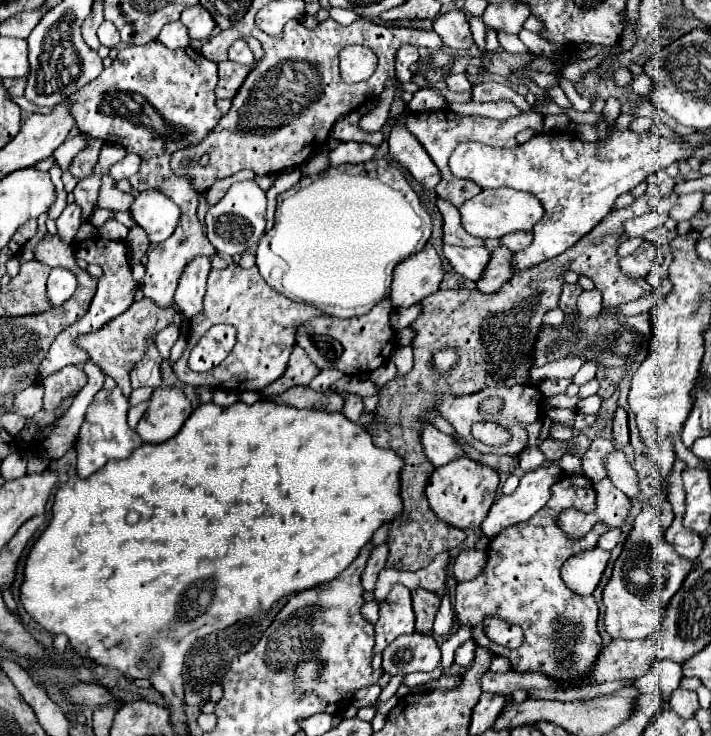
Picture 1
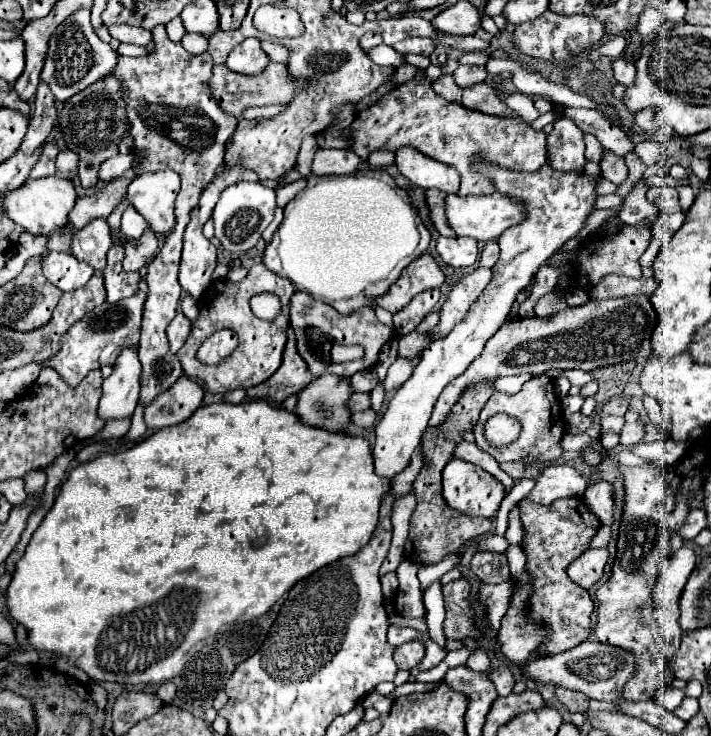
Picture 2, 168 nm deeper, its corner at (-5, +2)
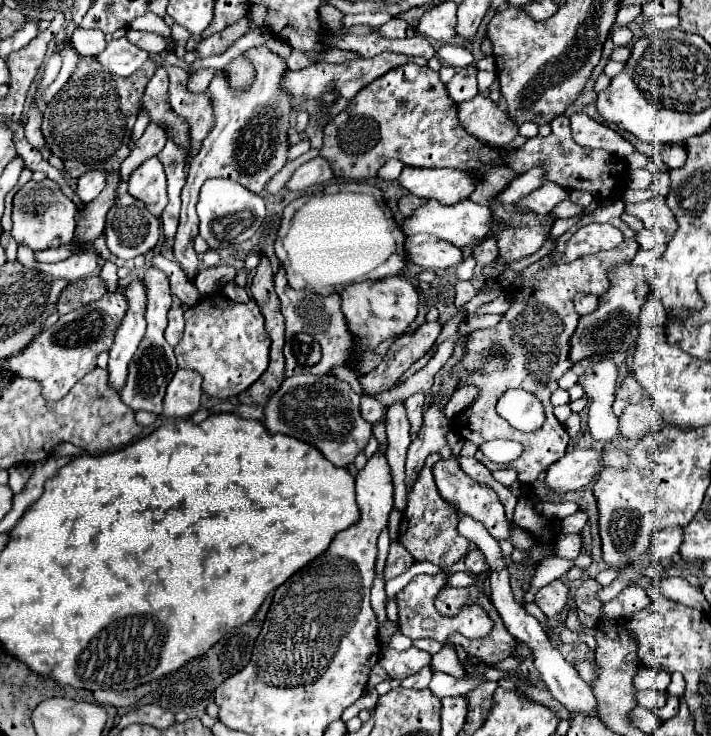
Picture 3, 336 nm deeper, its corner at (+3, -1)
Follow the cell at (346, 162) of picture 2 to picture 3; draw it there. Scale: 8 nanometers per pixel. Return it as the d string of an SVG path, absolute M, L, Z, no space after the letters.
M315 157L307 163L303 163L293 175L291 179L285 183L285 187L293 193L305 193L309 187L317 187L323 185L325 181L329 181L333 177L333 171L329 169L329 165L325 165L323 157Z

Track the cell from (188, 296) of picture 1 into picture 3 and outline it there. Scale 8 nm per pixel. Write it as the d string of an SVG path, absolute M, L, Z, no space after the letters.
M265 45L253 47L247 51L249 59L253 59L253 67L257 69L257 77L253 89L245 93L229 93L225 89L225 81L221 77L213 77L207 93L213 105L215 123L211 133L205 137L203 147L197 157L189 163L189 173L185 187L181 191L181 217L179 229L173 243L173 257L179 261L181 269L193 279L199 271L199 259L193 249L193 239L197 237L199 219L195 213L199 189L207 179L223 177L241 183L245 189L253 193L261 193L265 183L283 169L287 163L287 149L289 149L289 127L293 117L293 97L283 91L281 81L287 71L287 63L277 53L269 51Z

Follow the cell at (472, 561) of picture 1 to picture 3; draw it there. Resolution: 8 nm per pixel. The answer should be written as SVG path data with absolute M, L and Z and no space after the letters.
M473 549L473 551L467 553L465 565L467 565L467 569L469 569L471 573L477 573L477 575L483 575L483 573L489 571L489 565L487 565L487 561L485 561L485 555L483 555L479 549Z

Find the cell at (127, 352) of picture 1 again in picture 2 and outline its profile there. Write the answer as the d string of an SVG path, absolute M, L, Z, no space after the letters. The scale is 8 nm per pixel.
M145 292L133 294L133 298L121 300L113 306L101 304L93 312L89 312L83 320L75 322L65 338L61 340L61 352L47 360L51 368L55 368L61 378L65 378L71 386L77 386L81 378L95 368L103 366L115 366L117 356L125 348L139 348L139 330L141 330L141 318L143 318L143 304L145 304Z

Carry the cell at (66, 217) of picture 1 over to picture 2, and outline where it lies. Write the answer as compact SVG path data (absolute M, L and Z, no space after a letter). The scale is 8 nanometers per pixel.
M131 168L131 170L127 170L127 172L123 174L123 178L105 184L101 190L93 192L91 196L77 198L75 208L69 212L69 222L73 224L73 228L81 230L81 228L87 226L91 220L109 216L111 210L127 196L127 184L129 184L133 178L135 178L135 174L133 174L133 168Z

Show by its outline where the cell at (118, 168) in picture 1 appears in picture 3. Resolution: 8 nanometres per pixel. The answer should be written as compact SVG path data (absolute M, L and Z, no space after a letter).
M91 171L79 177L77 181L77 195L83 203L91 203L105 187L105 173L101 171Z

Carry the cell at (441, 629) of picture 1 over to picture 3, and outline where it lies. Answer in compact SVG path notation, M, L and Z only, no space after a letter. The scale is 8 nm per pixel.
M433 670L433 679L429 683L429 691L435 697L439 697L439 699L443 699L445 695L465 695L479 681L481 681L479 677L473 677L473 679L467 679L467 677L455 679L455 677L449 674Z

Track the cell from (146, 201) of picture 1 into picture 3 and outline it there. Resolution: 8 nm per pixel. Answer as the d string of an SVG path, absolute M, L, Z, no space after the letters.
M157 157L147 159L131 173L129 193L141 199L155 217L161 217L161 211L167 205L167 183L163 165Z

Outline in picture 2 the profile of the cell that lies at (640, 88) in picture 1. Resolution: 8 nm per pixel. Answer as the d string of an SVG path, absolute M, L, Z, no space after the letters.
M615 58L615 60L611 60L611 66L613 66L613 72L615 72L615 80L619 84L629 86L629 84L635 82L635 66L629 60Z

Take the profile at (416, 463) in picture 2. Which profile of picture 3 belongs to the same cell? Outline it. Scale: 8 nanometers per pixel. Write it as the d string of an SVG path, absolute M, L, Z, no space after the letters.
M415 393L405 400L404 405L407 411L407 416L411 423L410 437L414 441L418 437L418 433L423 422L423 406L425 394Z

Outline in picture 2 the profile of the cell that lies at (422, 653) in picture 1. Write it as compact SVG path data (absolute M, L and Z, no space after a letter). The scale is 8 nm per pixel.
M413 640L413 642L407 642L403 646L397 646L395 654L393 654L393 658L395 658L395 662L397 662L397 666L401 670L415 668L421 662L423 656L425 656L425 646L419 640Z

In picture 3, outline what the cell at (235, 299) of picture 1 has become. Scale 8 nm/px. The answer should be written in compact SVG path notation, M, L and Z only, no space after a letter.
M219 293L203 297L185 311L185 333L175 347L175 355L181 369L193 369L203 375L203 391L209 397L227 399L239 395L261 377L269 363L269 345L259 305L255 301L247 305L235 303Z

